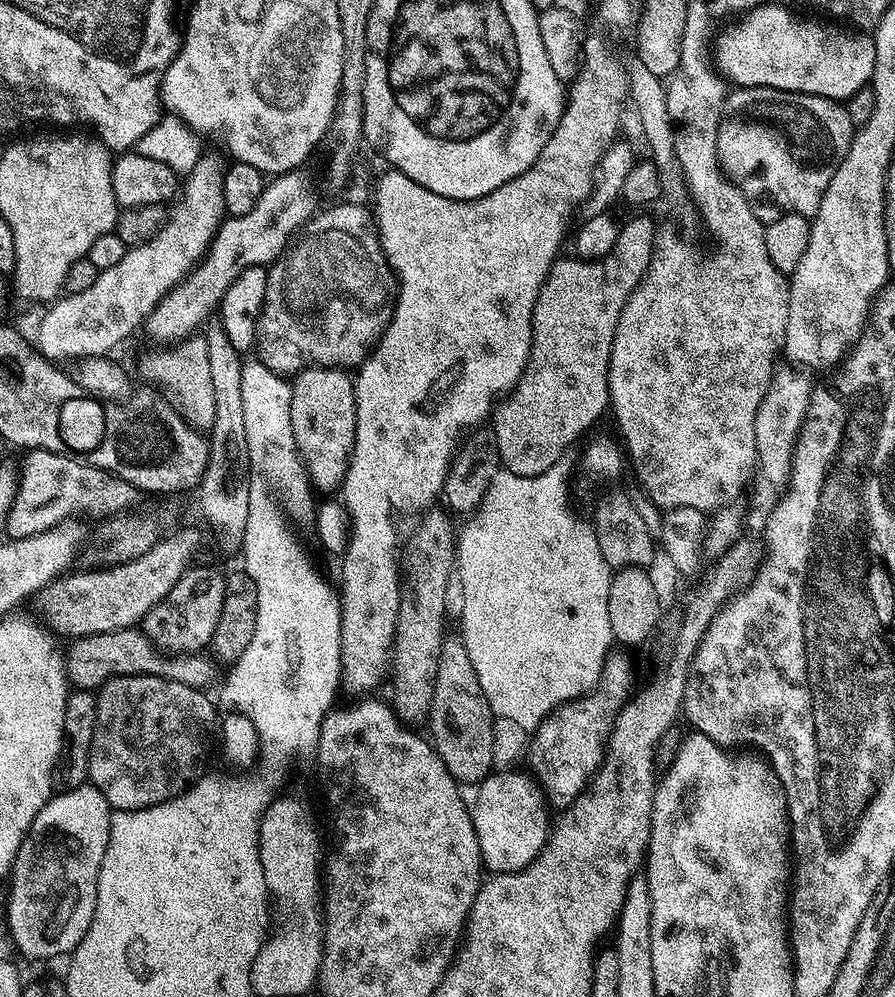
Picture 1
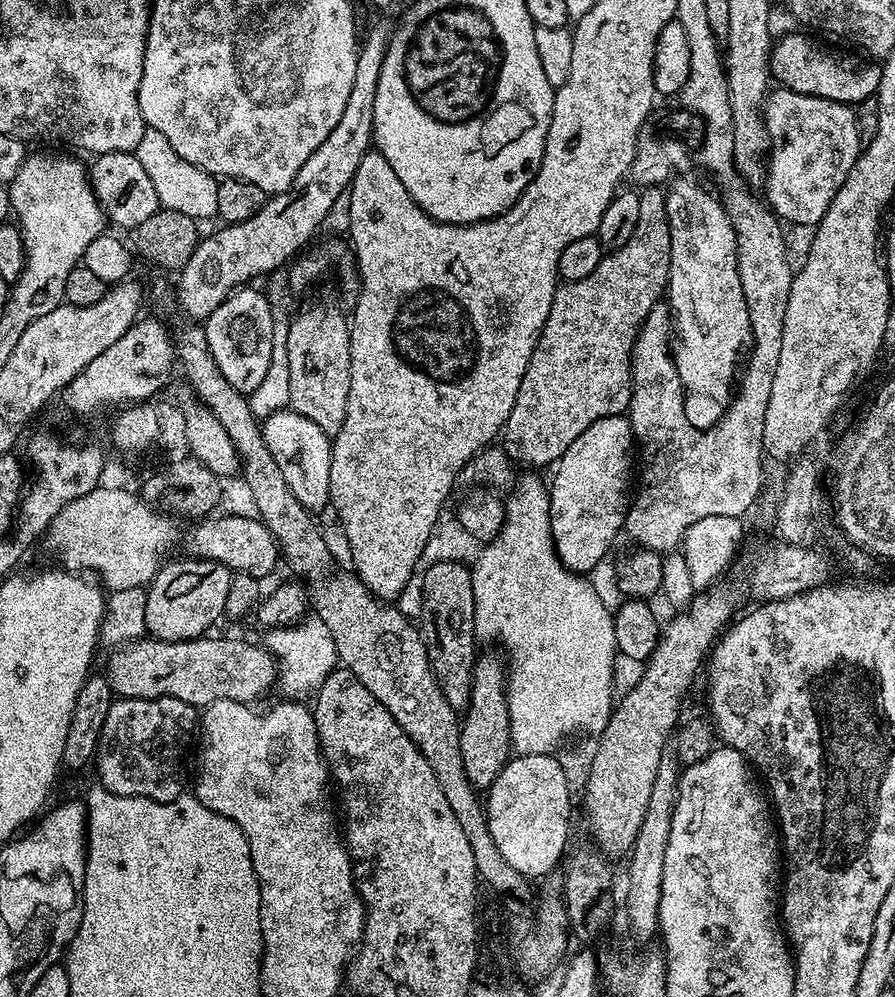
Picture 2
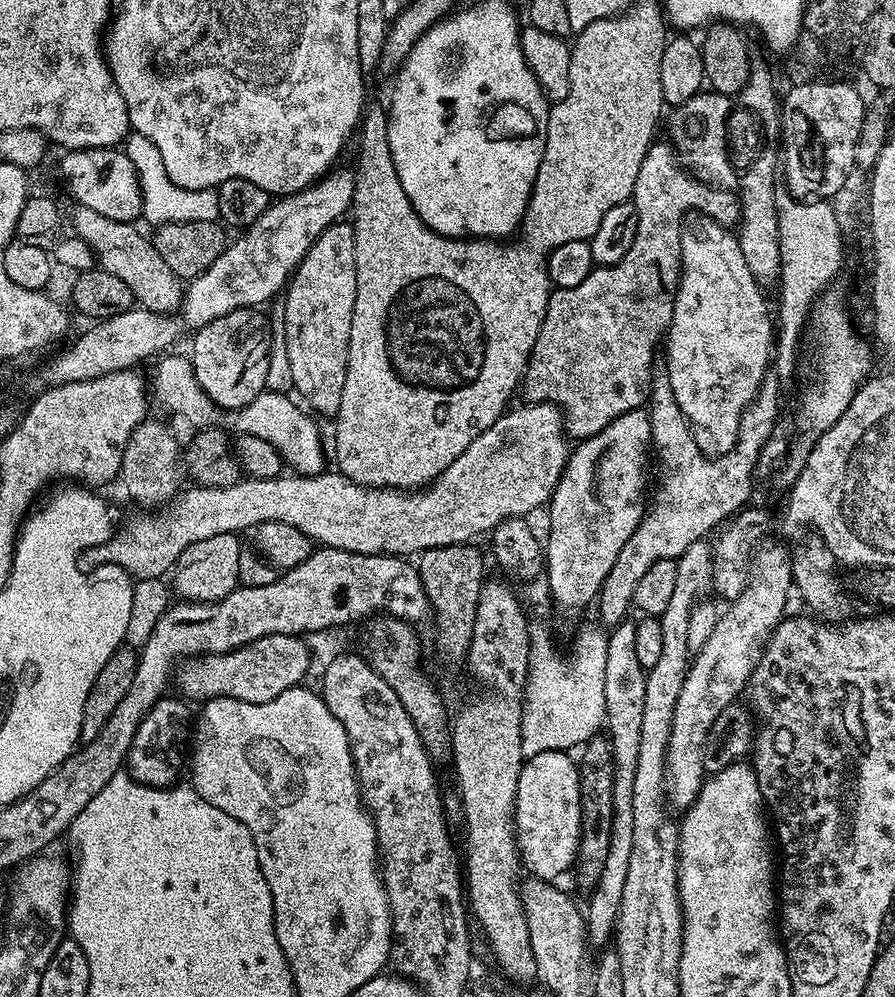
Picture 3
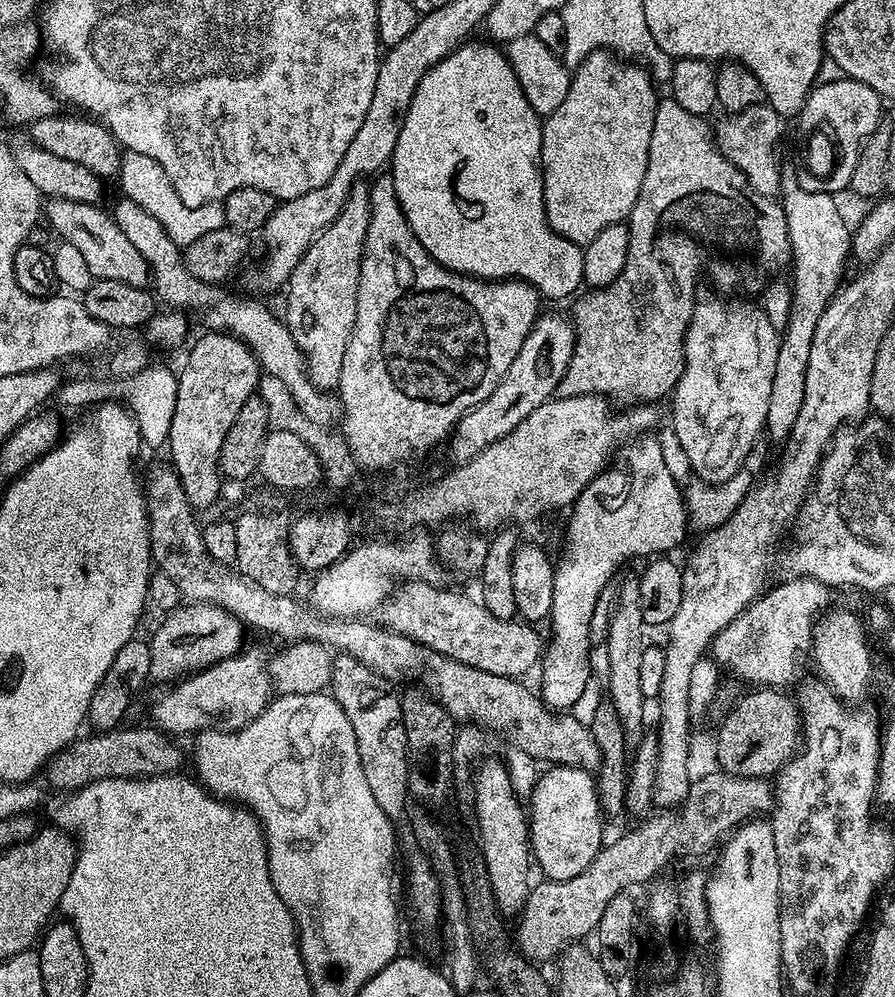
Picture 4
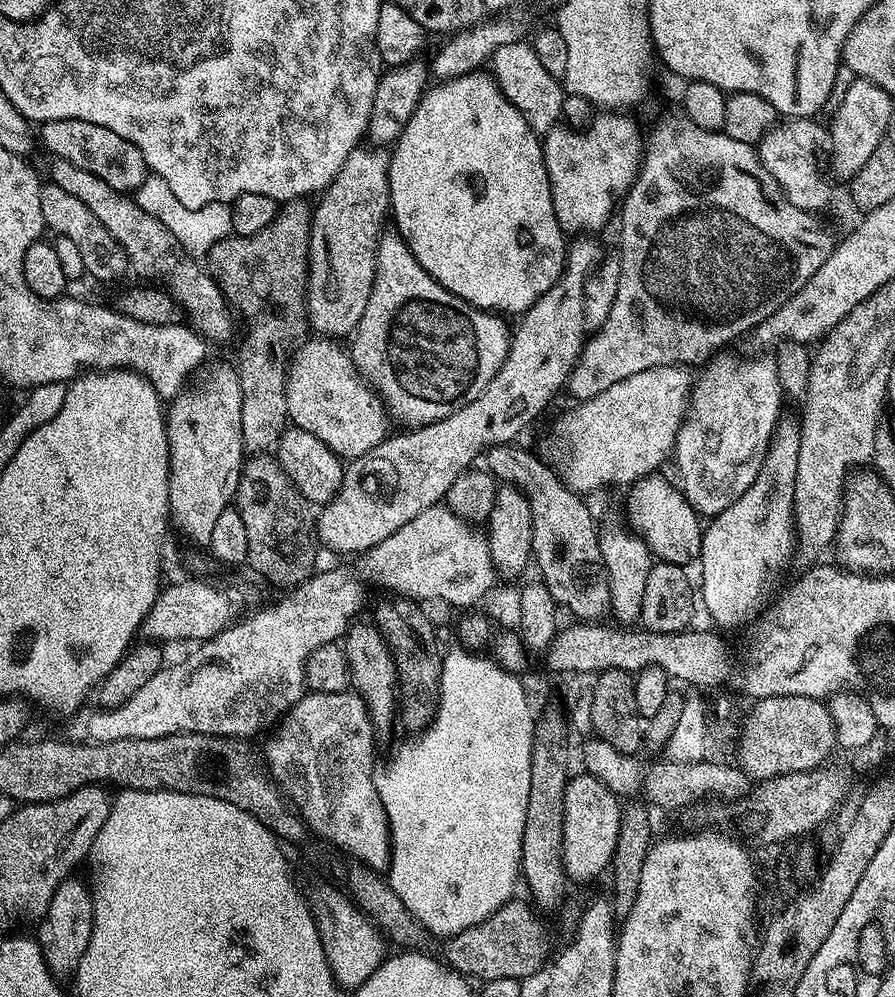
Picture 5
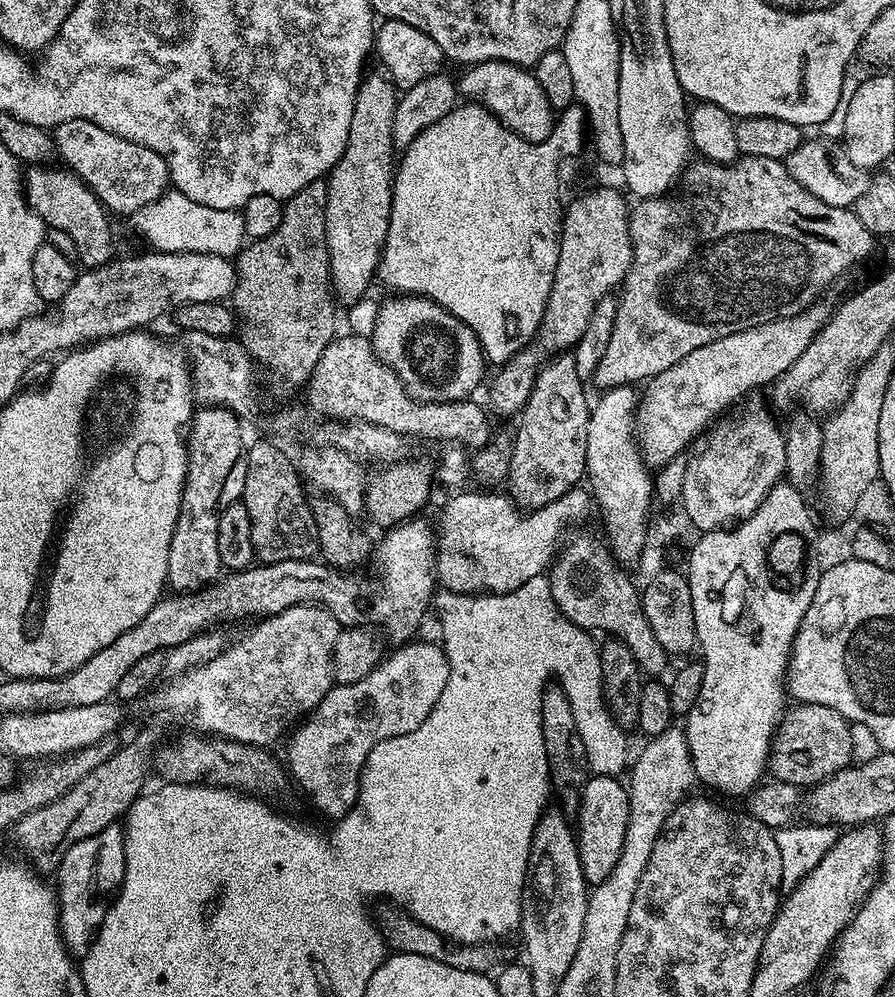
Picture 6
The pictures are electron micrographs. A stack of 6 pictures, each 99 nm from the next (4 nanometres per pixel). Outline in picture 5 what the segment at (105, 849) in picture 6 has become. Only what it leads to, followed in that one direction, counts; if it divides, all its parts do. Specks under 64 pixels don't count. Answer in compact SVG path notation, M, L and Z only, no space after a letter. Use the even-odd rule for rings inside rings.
M69 878L60 883L58 890L54 890L54 898L50 898L50 906L46 914L39 921L38 943L46 958L46 966L57 978L75 977L78 962L82 954L86 954L86 946L90 946L90 934L94 922L92 888L76 879Z

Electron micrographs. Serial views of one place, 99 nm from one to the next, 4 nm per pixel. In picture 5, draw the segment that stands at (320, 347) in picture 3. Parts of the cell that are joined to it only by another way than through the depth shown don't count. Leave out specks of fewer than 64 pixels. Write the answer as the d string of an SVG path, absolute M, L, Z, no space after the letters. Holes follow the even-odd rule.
M361 146L356 148L350 154L350 158L346 158L346 162L342 162L342 170L338 170L338 174L331 180L327 188L319 193L318 201L320 200L320 205L317 203L312 209L312 229L310 230L310 246L308 247L308 322L311 331L319 334L321 337L351 337L356 331L362 314L366 314L366 302L370 302L370 290L374 286L374 278L376 277L376 251L378 250L378 242L386 228L384 219L387 221L390 216L390 186L388 185L389 155L389 149L384 146Z

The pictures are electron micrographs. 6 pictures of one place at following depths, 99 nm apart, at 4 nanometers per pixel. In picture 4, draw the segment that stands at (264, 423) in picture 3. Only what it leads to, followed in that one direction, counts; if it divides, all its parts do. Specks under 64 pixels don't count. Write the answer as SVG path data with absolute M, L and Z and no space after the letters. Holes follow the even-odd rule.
M145 365L144 369L128 376L110 378L78 378L61 383L55 401L66 408L93 408L98 404L120 401L131 412L139 428L141 443L145 447L160 449L167 443L170 422L173 421L174 402L177 396L175 371L164 366Z

